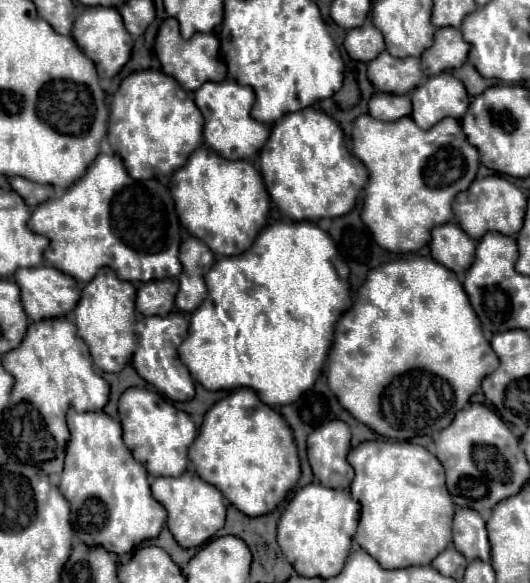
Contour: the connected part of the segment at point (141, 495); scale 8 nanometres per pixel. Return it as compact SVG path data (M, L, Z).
M102 411L66 413L70 440L66 447L60 491L72 509L72 527L76 537L88 545L100 545L110 553L124 555L142 541L156 539L164 527L166 511L152 497L148 473L122 441L118 421Z

